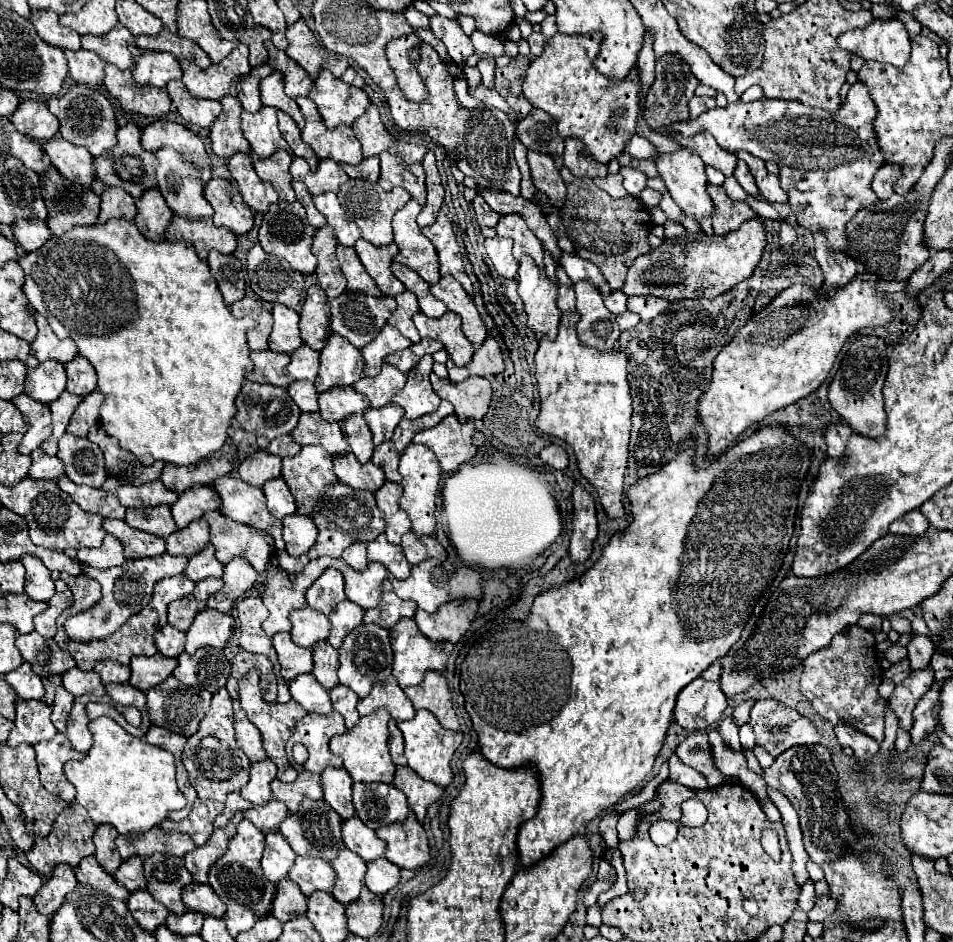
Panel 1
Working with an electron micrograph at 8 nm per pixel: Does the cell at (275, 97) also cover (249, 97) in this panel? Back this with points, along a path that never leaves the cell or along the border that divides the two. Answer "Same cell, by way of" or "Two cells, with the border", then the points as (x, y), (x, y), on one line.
Two cells, with the border (263, 106), (259, 92), (260, 81), (263, 81), (264, 77), (268, 77), (268, 75), (271, 75), (275, 71)

